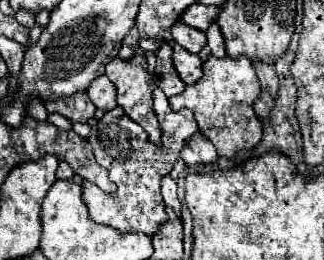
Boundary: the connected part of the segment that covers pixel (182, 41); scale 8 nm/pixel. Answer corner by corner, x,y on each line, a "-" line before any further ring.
175,23
175,27
171,27
171,33
173,33
173,39
189,53
199,53
207,43
207,37
203,31
193,29
185,23

